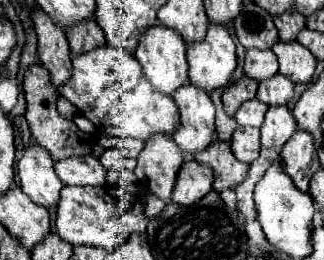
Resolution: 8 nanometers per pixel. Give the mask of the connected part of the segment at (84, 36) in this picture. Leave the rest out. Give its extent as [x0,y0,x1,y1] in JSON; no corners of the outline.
[67,20,99,54]

